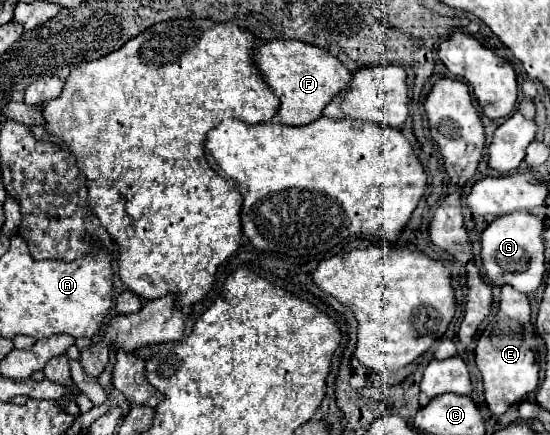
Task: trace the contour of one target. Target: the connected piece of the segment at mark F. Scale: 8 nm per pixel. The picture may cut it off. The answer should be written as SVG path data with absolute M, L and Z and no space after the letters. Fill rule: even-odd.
M266 41L254 49L252 63L260 71L260 77L280 99L276 117L282 125L308 125L316 121L328 101L332 101L332 97L352 79L352 73L336 57L302 41Z

